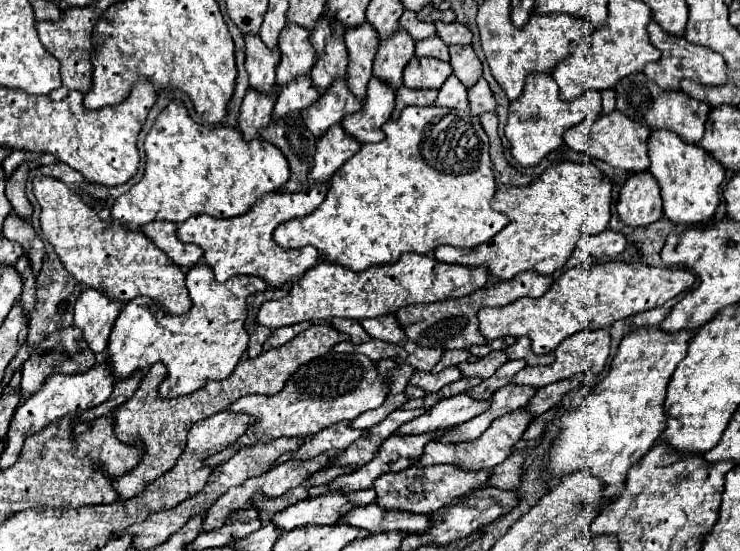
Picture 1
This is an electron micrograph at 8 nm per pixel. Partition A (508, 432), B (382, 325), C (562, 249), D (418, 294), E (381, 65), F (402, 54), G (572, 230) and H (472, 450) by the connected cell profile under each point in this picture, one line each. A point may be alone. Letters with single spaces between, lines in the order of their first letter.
A H
B
C G
D
E F

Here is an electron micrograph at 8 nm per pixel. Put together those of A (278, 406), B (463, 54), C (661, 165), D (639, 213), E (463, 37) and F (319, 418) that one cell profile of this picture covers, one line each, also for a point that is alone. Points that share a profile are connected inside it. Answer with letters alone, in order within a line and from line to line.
A F
B
C
D
E

